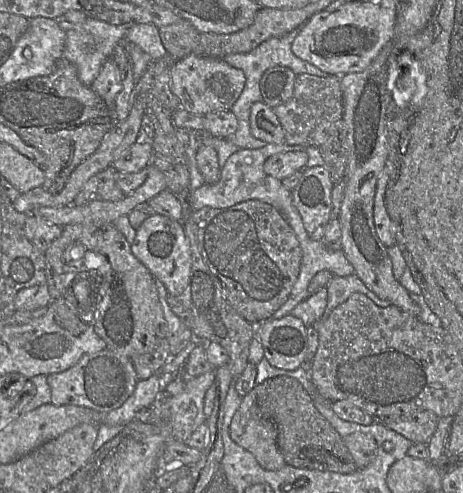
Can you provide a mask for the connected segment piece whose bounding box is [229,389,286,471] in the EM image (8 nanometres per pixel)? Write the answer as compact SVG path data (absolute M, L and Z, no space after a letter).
M254 390L243 398L229 425L231 439L254 455L259 465L268 471L286 465L277 445L277 428L258 407Z

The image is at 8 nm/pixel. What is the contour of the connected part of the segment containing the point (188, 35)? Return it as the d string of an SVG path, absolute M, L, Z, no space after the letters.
M186 20L159 28L160 40L166 54L175 61L192 53L199 35L200 33Z

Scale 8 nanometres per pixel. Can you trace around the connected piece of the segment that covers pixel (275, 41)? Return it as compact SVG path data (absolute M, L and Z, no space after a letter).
M295 29L292 32L280 36L273 37L257 46L254 50L248 53L240 54L230 54L222 58L222 60L229 66L241 70L245 75L245 85L244 88L233 104L230 111L235 115L238 121L238 128L234 134L228 138L224 138L232 144L238 146L240 149L257 149L264 147L267 143L260 139L255 138L250 132L250 110L251 106L257 102L262 101L262 96L260 92L260 80L263 73L274 66L284 66L290 68L296 75L299 74L310 74L314 76L326 76L327 74L314 66L313 64L306 62L298 58L292 51L291 46L298 35L299 29Z

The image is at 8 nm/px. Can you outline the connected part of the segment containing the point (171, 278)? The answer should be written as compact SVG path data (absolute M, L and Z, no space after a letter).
M150 213L137 228L135 239L131 243L131 251L152 275L164 284L168 294L178 296L184 292L189 284L192 259L189 241L181 221Z

